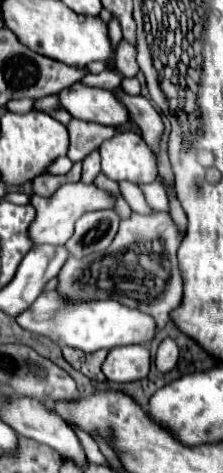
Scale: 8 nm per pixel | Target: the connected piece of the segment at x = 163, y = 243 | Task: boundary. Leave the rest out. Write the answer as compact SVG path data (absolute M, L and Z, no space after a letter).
M155 211L151 215L135 213L123 219L113 243L97 255L85 259L69 257L59 271L57 287L69 299L113 299L127 307L139 309L157 321L157 329L169 323L169 313L181 305L183 279L177 263L177 249L185 233L173 223L169 213Z

